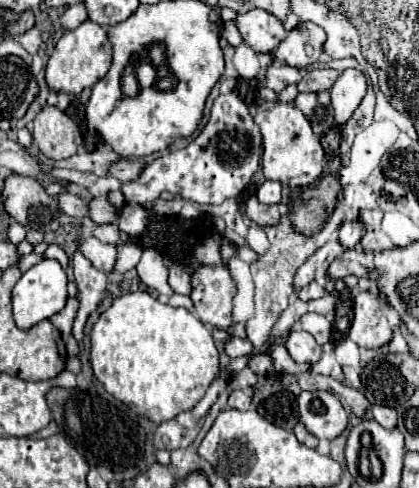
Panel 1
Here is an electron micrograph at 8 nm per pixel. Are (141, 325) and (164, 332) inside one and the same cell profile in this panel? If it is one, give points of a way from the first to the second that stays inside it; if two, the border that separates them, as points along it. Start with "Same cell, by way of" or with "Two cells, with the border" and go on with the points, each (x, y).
Same cell, by way of (152, 325)

